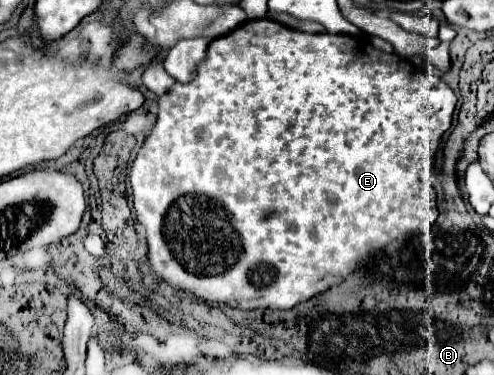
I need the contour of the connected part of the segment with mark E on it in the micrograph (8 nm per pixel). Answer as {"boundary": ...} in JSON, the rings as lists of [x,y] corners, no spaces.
{"boundary":[[[271,19],[245,21],[229,35],[211,41],[207,57],[199,63],[197,75],[191,83],[175,83],[171,91],[159,99],[157,121],[131,165],[129,181],[133,189],[133,205],[137,221],[145,231],[151,273],[155,273],[165,285],[177,291],[187,291],[195,299],[235,309],[291,309],[297,303],[327,291],[337,285],[337,281],[353,273],[355,265],[367,253],[383,249],[401,235],[433,227],[437,217],[433,193],[435,179],[429,177],[437,171],[435,153],[439,149],[441,135],[451,127],[455,103],[455,93],[437,75],[395,53],[375,49],[367,37],[329,33],[311,35]]]}

